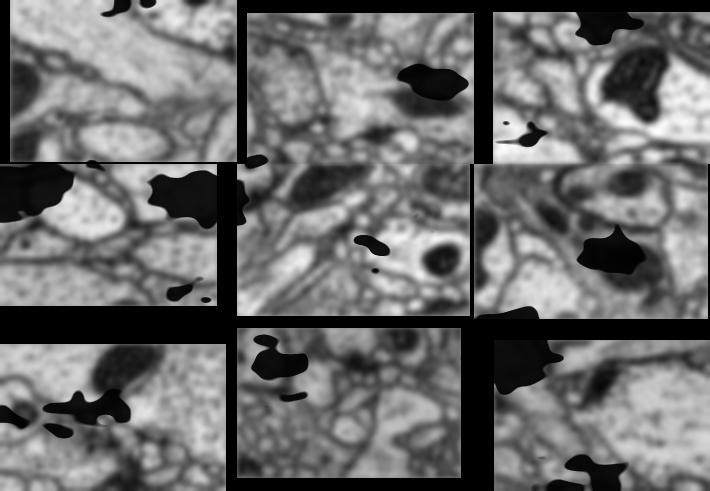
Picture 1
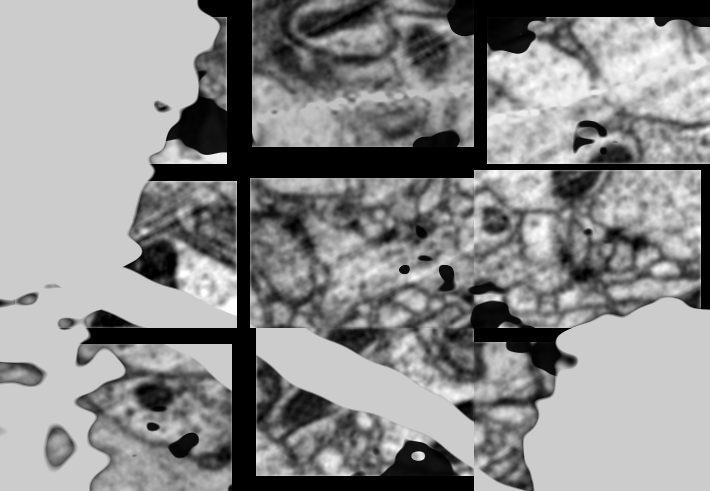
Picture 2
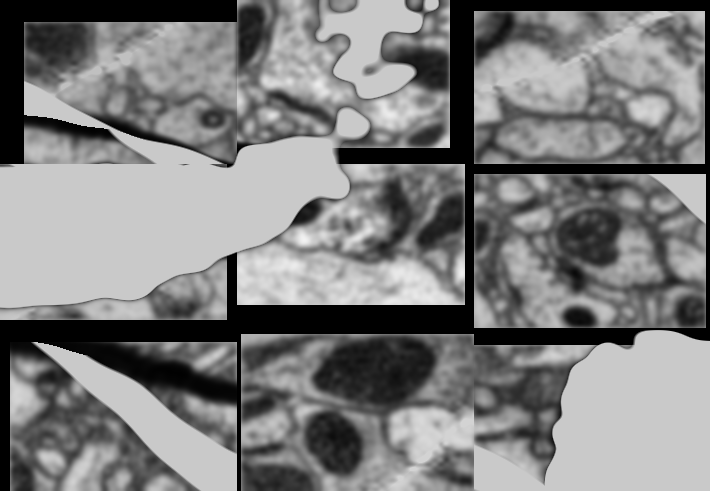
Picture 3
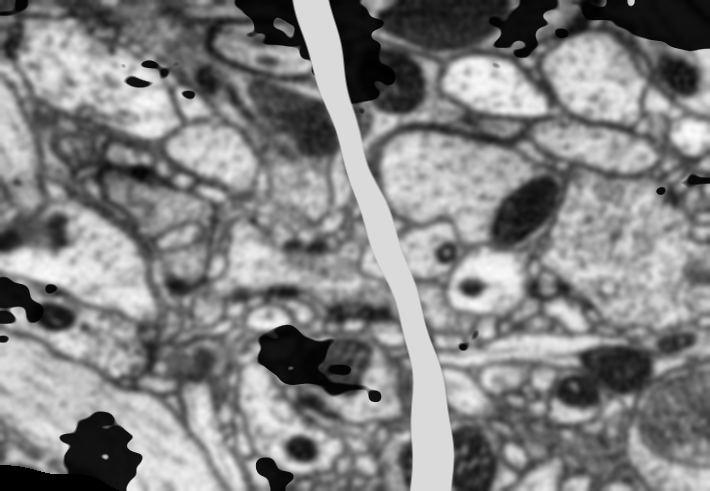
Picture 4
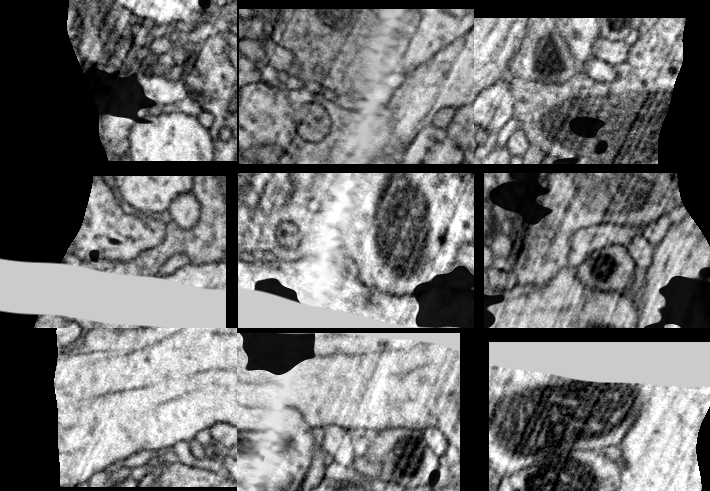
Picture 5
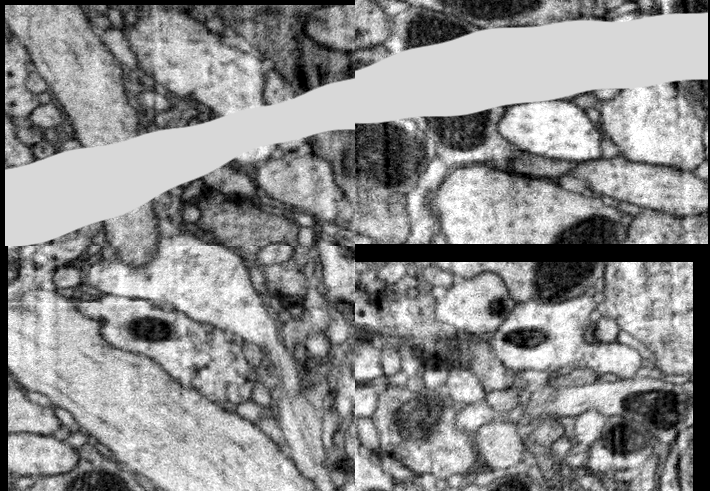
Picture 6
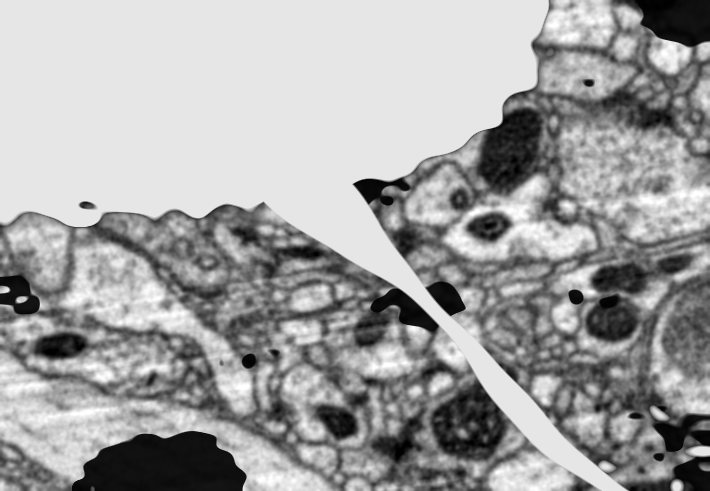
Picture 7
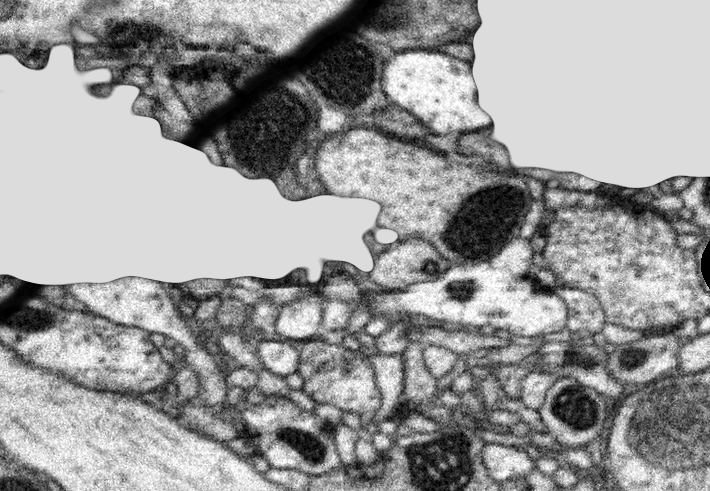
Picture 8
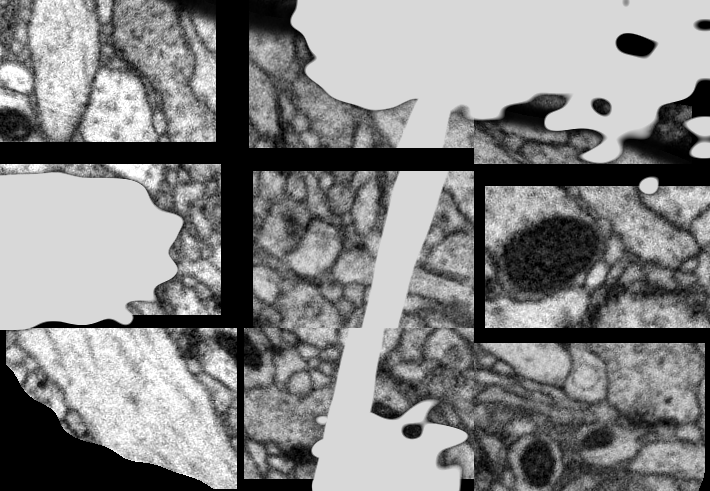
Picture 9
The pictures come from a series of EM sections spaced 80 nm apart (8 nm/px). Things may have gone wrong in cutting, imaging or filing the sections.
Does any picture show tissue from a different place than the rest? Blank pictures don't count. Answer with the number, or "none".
5

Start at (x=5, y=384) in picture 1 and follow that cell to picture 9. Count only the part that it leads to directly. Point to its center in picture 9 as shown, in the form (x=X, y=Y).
(x=469, y=254)

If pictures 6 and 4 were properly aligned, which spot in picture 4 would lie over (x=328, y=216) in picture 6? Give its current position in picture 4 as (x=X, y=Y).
(x=240, y=190)

